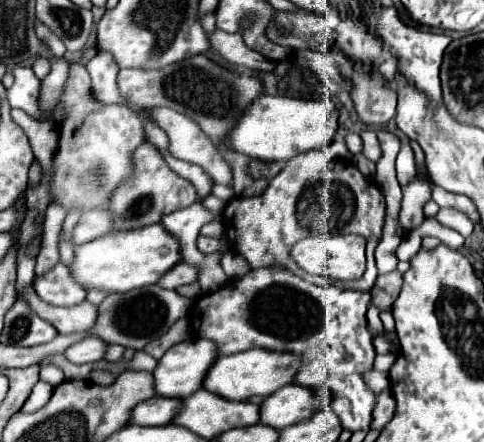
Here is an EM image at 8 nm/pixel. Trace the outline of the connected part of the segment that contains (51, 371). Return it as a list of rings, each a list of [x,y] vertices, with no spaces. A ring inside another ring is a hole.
[[[40,366],[40,380],[58,386],[64,382],[64,372],[60,372],[58,366]]]

